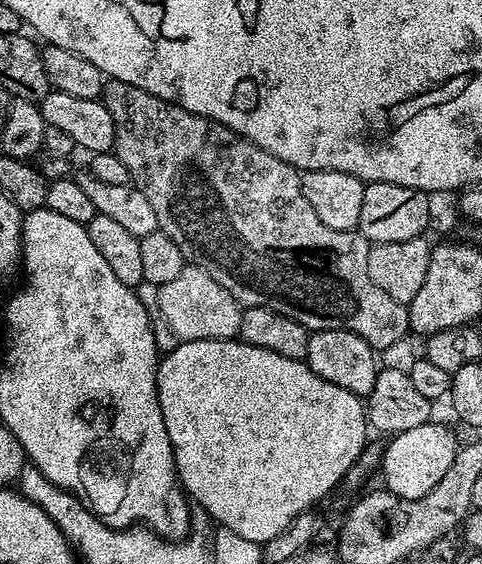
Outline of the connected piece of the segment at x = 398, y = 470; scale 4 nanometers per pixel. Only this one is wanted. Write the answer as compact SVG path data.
M435 422L423 424L414 430L397 432L389 440L392 441L388 448L386 444L382 452L383 487L392 495L401 496L403 500L417 500L430 494L446 470L450 470L458 447L455 434L446 425Z

